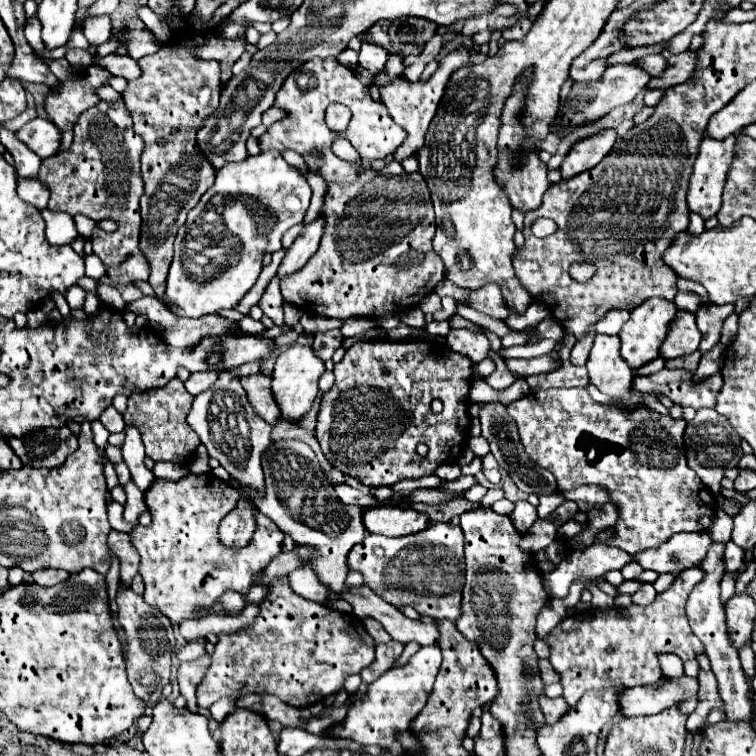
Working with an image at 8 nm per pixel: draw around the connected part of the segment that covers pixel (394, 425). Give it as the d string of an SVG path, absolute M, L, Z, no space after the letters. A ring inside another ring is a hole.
M385 341L385 343L355 343L351 349L347 349L343 361L339 361L335 365L335 385L331 391L323 393L321 397L321 409L319 409L319 415L317 415L317 427L315 427L315 435L317 435L317 441L321 445L321 451L325 453L327 461L343 471L345 475L349 477L355 477L357 481L361 481L363 485L369 485L369 487L383 487L383 485L393 485L401 479L419 479L423 475L431 475L435 471L435 467L443 465L443 463L455 463L457 457L461 455L463 447L467 445L467 439L469 439L469 425L471 425L471 419L467 415L469 407L467 403L463 403L463 399L467 397L469 393L469 385L471 385L471 361L465 357L465 355L459 355L459 353L451 353L451 351L435 351L433 353L433 347L429 345L429 341ZM439 399L443 403L443 411L441 413L433 413L431 411L431 403ZM419 443L425 443L429 447L429 455L423 459L419 453L417 453L417 445Z

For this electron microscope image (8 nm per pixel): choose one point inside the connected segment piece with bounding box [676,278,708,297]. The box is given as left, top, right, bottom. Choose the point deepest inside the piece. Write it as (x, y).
(682, 284)

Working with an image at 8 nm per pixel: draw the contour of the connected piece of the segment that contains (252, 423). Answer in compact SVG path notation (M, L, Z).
M221 371L219 379L203 393L195 395L187 423L199 435L201 443L207 447L209 455L215 457L231 477L237 477L241 483L263 491L263 469L261 455L271 443L271 425L267 425L247 401L247 393L239 381L241 377Z

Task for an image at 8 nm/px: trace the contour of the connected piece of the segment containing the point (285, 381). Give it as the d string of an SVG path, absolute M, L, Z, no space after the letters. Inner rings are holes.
M291 345L279 353L275 361L275 369L273 369L273 395L281 407L283 419L297 421L311 409L319 391L317 383L323 373L325 373L325 363L313 353L313 347Z

